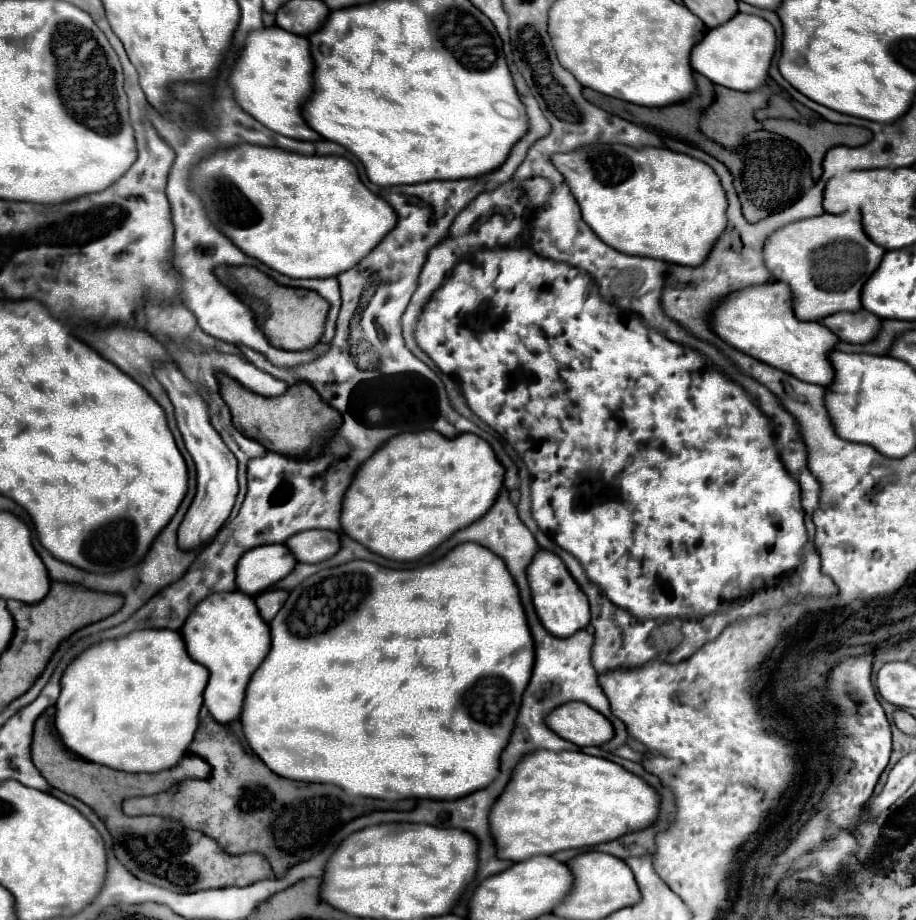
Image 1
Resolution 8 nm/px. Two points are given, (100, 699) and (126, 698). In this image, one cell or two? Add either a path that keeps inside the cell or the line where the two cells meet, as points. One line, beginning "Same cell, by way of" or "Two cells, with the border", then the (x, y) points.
Same cell, by way of (114, 704)

